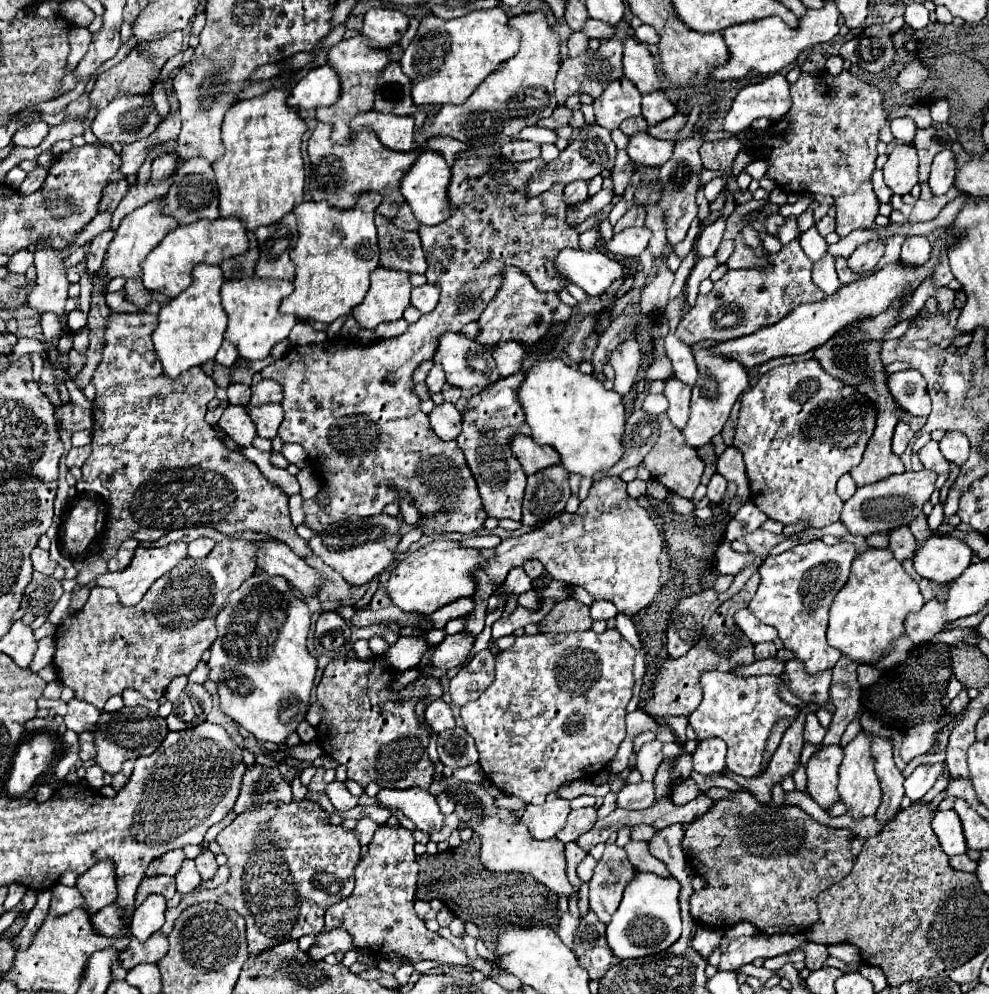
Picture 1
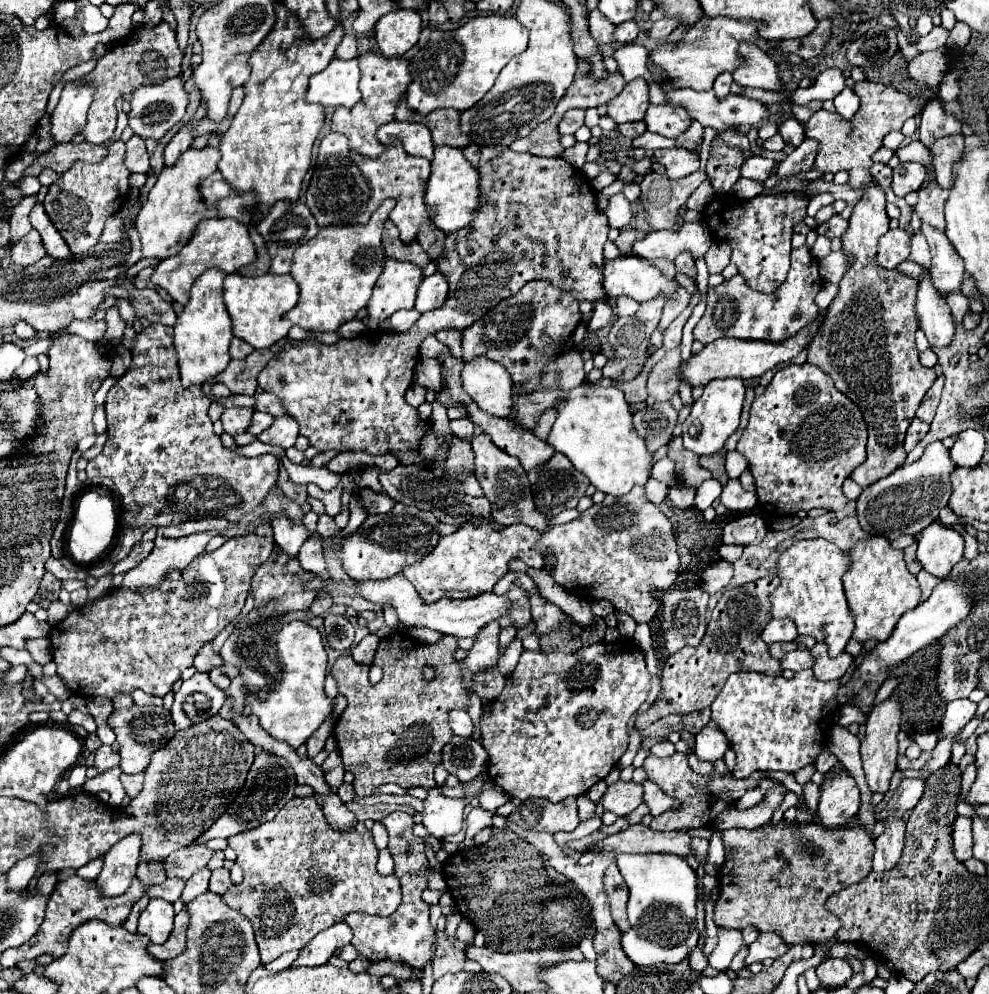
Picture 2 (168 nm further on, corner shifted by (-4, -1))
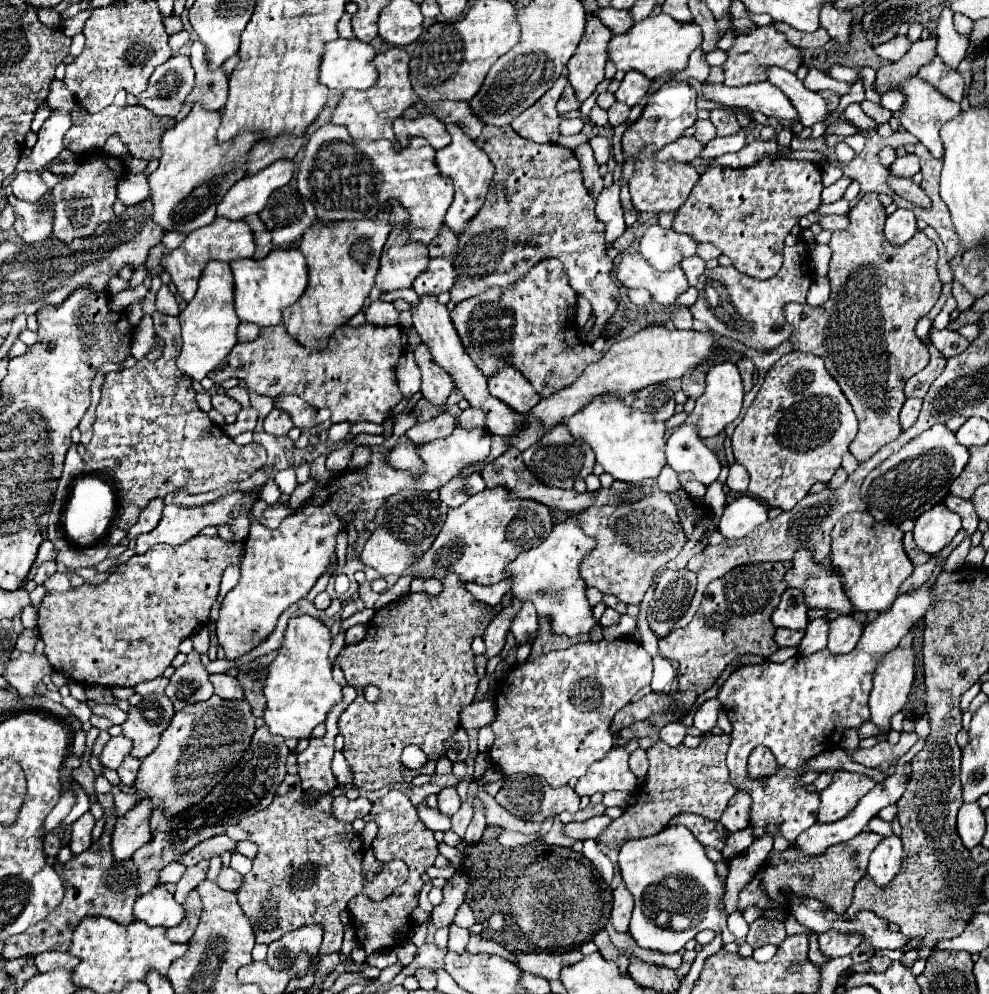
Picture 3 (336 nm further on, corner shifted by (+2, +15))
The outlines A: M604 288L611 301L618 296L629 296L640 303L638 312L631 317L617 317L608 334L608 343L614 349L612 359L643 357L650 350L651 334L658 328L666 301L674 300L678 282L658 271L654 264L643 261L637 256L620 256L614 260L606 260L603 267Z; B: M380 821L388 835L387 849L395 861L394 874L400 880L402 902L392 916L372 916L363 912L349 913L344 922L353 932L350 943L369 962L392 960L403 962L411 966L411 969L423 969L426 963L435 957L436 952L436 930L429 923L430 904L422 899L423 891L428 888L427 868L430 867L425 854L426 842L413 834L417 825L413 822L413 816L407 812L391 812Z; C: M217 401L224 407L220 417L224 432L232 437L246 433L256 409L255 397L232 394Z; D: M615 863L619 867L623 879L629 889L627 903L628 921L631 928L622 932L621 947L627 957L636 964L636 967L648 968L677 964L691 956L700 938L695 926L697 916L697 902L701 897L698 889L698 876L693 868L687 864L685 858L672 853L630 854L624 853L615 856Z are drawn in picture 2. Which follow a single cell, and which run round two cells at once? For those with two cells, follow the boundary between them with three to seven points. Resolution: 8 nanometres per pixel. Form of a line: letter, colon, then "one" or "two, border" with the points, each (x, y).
A: two, border (666, 300), (661, 296), (657, 296), (640, 303)
B: one
C: two, border (224, 409), (248, 406), (254, 410)
D: one

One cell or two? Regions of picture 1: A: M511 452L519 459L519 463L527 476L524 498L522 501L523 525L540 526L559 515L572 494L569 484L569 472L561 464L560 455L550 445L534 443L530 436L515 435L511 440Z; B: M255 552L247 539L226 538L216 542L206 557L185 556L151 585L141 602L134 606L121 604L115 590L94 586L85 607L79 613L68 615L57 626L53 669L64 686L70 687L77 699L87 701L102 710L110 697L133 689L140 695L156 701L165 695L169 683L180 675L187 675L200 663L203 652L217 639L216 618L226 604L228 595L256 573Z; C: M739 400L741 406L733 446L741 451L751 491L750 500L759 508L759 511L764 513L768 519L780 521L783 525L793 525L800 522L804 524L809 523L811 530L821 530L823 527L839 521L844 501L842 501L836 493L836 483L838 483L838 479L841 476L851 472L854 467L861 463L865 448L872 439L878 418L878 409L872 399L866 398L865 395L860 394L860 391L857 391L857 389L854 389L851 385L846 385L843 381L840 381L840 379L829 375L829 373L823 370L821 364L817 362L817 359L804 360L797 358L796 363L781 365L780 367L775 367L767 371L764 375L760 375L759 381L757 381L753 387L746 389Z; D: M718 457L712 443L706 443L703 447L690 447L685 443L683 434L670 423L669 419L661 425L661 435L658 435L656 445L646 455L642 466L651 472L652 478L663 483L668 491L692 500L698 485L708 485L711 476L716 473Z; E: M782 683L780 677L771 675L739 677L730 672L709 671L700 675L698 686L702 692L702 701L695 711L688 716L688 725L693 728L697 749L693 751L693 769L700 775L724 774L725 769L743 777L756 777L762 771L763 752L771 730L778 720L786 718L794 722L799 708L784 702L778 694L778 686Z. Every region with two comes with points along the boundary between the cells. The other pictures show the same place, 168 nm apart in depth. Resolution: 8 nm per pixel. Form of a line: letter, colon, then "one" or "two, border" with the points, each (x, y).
A: two, border (560, 464), (543, 468), (528, 476)
B: one
C: one
D: two, border (697, 449), (697, 454), (704, 465), (699, 479), (700, 483)
E: two, border (698, 742), (707, 737), (720, 738), (726, 746), (726, 768)

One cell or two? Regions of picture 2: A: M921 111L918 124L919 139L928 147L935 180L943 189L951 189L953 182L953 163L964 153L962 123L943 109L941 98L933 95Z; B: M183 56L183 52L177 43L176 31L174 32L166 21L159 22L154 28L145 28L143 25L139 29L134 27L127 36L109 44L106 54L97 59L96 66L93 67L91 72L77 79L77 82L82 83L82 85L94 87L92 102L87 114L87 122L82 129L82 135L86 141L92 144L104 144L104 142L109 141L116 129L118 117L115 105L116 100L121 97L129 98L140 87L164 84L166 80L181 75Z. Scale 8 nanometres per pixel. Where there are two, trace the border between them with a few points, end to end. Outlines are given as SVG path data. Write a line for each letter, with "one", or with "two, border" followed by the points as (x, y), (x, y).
A: two, border (959, 131), (938, 137), (928, 147)
B: one

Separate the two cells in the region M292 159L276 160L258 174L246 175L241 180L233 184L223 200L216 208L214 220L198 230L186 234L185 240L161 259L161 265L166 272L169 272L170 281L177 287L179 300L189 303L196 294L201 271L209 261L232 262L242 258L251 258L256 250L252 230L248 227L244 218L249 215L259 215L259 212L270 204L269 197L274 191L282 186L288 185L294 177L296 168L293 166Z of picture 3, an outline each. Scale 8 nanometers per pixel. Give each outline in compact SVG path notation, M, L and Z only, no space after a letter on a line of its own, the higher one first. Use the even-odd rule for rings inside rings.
M292 159L276 160L258 174L246 175L233 184L216 208L216 217L244 220L270 204L269 197L274 191L288 185L296 168Z
M215 217L214 220L198 230L186 234L185 240L161 259L161 265L169 272L170 281L177 287L179 300L189 303L196 294L201 271L209 261L232 262L242 258L251 258L256 250L252 230L244 220L233 221L231 219Z

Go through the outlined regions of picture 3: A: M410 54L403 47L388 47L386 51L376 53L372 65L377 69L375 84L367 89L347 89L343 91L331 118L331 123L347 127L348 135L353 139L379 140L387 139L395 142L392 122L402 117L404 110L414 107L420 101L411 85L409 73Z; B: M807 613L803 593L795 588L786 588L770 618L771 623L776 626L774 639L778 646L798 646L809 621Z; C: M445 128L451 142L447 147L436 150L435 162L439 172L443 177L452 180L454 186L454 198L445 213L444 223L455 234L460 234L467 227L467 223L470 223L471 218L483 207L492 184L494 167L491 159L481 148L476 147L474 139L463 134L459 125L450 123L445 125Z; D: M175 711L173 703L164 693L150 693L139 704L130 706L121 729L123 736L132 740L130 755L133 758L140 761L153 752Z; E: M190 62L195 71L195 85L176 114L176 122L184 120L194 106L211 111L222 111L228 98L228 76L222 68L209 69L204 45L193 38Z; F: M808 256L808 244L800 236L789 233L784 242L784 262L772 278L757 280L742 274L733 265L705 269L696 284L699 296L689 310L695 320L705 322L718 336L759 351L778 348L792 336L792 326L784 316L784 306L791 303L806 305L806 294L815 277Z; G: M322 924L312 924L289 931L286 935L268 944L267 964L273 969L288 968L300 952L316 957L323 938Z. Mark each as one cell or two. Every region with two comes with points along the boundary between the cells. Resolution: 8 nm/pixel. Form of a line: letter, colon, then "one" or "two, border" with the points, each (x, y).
A: one
B: two, border (776, 627), (788, 627), (803, 631)
C: one
D: one
E: one
F: one
G: one

